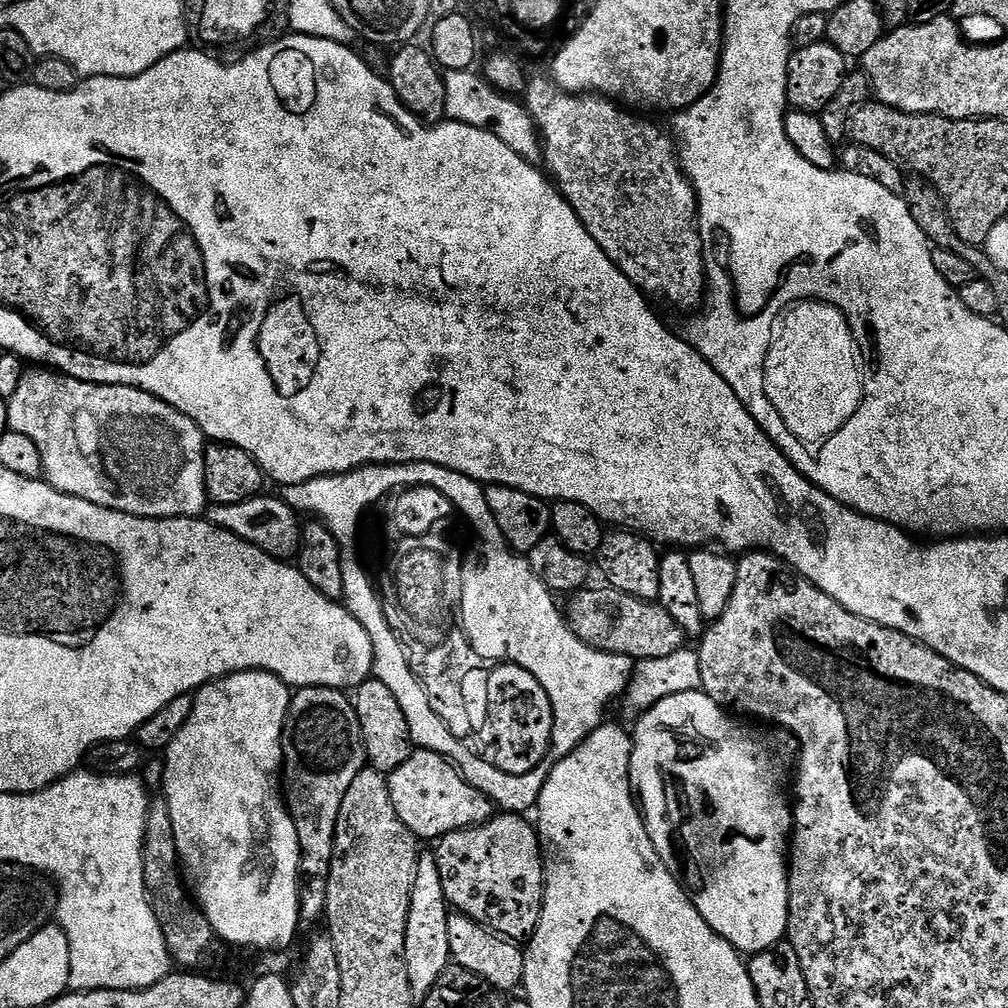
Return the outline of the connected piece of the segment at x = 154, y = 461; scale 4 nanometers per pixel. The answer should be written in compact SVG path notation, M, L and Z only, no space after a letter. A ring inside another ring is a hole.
M28 370L25 371L18 390L7 402L9 429L13 432L21 432L26 438L30 438L30 442L34 442L34 446L38 446L40 457L44 463L43 475L46 477L47 483L60 492L70 494L74 498L82 498L86 502L94 502L94 506L118 510L122 514L130 514L131 516L140 516L144 520L186 520L205 515L210 504L208 487L204 477L206 437L193 420L186 418L186 414L174 410L174 406L162 402L157 396L121 384L87 384L78 378L66 376L63 372L55 370Z

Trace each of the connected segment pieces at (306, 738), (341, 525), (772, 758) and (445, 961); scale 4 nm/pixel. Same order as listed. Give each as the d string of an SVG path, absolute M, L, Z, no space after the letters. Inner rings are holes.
M302 688L293 695L288 708L288 720L284 723L284 762L282 765L282 795L288 813L298 830L300 847L300 871L305 877L327 877L332 866L336 845L338 814L342 810L342 798L350 790L350 782L366 767L364 738L360 735L360 723L353 711L354 704L339 688Z
M373 464L366 468L358 468L355 472L341 472L338 476L319 476L301 484L290 484L283 489L282 498L297 513L313 512L317 521L328 525L330 534L340 547L340 561L344 575L344 599L349 612L358 622L363 620L384 620L380 616L380 608L376 608L376 597L372 596L372 588L368 588L368 580L364 580L364 573L357 567L355 553L352 553L352 532L356 532L356 520L360 520L360 512L364 512L364 504L368 500L376 500L380 492L388 492L392 484L408 484L408 480L424 480L424 484L436 484L436 490L444 488L472 520L476 520L479 528L484 528L489 519L486 491L477 480L466 478L454 470L446 470L442 466L433 464Z
M704 691L687 692L686 694L674 694L670 698L662 698L662 702L658 702L652 708L647 709L643 713L644 716L636 724L636 732L631 733L632 737L632 757L630 758L629 777L632 781L632 787L635 795L638 797L638 807L644 817L644 825L650 834L650 842L654 842L656 853L662 858L662 862L666 862L666 866L676 875L677 880L684 885L684 891L688 893L688 897L694 902L694 906L698 910L698 914L702 914L702 918L712 927L720 937L726 942L730 942L736 947L737 952L741 954L755 954L764 952L768 948L777 947L787 937L788 934L788 865L790 863L790 837L794 827L794 808L790 803L790 768L788 772L788 764L784 761L784 756L780 752L772 749L772 744L760 732L755 732L752 728L747 728L744 724L739 724L735 720L735 715L729 714L718 702L714 702L714 698L710 698Z
M421 855L416 862L414 890L410 898L410 914L406 922L406 974L410 974L410 990L413 1001L419 1002L428 995L430 989L441 983L452 955L446 922L450 915L450 905L442 890L442 874L438 874L435 855Z

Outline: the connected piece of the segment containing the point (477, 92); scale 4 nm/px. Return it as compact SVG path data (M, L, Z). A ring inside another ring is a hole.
M469 70L449 72L445 75L447 119L458 124L474 126L478 130L486 130L502 138L502 142L506 142L506 146L510 146L510 150L518 153L523 160L539 161L542 156L540 134L527 107L519 99L493 88L483 75L475 76L474 73L475 71Z

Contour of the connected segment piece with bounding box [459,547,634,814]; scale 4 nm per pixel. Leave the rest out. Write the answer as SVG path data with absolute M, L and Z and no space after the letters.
M503 547L496 552L488 552L488 560L484 560L484 572L480 572L480 580L472 580L472 584L468 584L468 596L464 596L464 608L468 608L468 632L472 632L472 640L476 640L476 648L480 648L480 652L488 652L488 656L512 656L512 661L520 660L520 671L527 672L529 677L540 676L540 684L548 684L548 689L543 692L547 703L550 705L550 712L560 712L560 716L550 716L550 734L556 739L556 748L552 748L552 756L548 756L548 764L540 765L540 772L536 772L536 776L525 777L524 780L504 780L504 776L496 776L496 772L484 772L484 766L478 765L475 762L466 762L466 766L462 766L461 773L466 777L471 784L478 789L482 794L486 794L492 799L493 805L500 804L505 813L508 814L524 814L527 813L527 808L535 809L540 799L540 792L544 788L544 784L548 781L548 775L554 770L554 766L558 762L562 762L584 741L595 728L599 728L602 721L605 719L604 711L608 708L608 703L611 702L615 696L623 697L628 690L628 683L632 677L632 670L634 661L630 656L623 656L622 654L613 654L612 652L597 652L596 649L591 648L586 642L582 642L572 633L571 628L568 627L568 621L556 609L557 597L549 592L548 587L544 581L539 580L536 575L532 573L531 566L528 565L527 559L523 555L513 554L511 551L505 550Z

